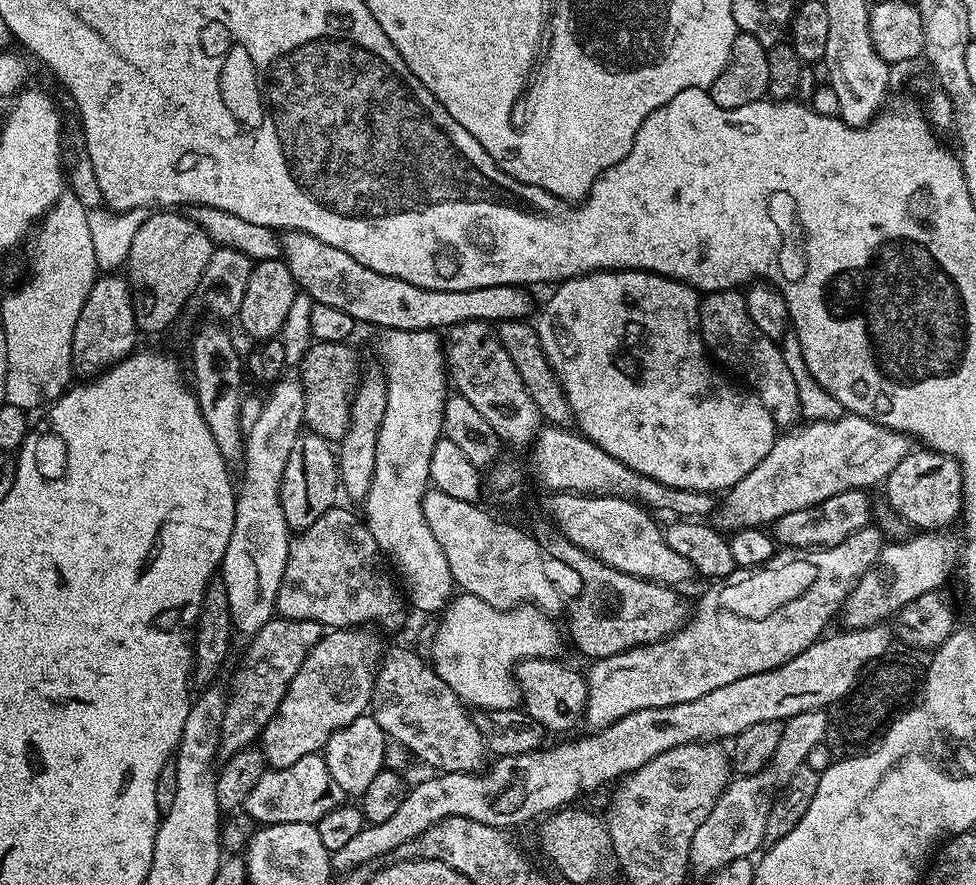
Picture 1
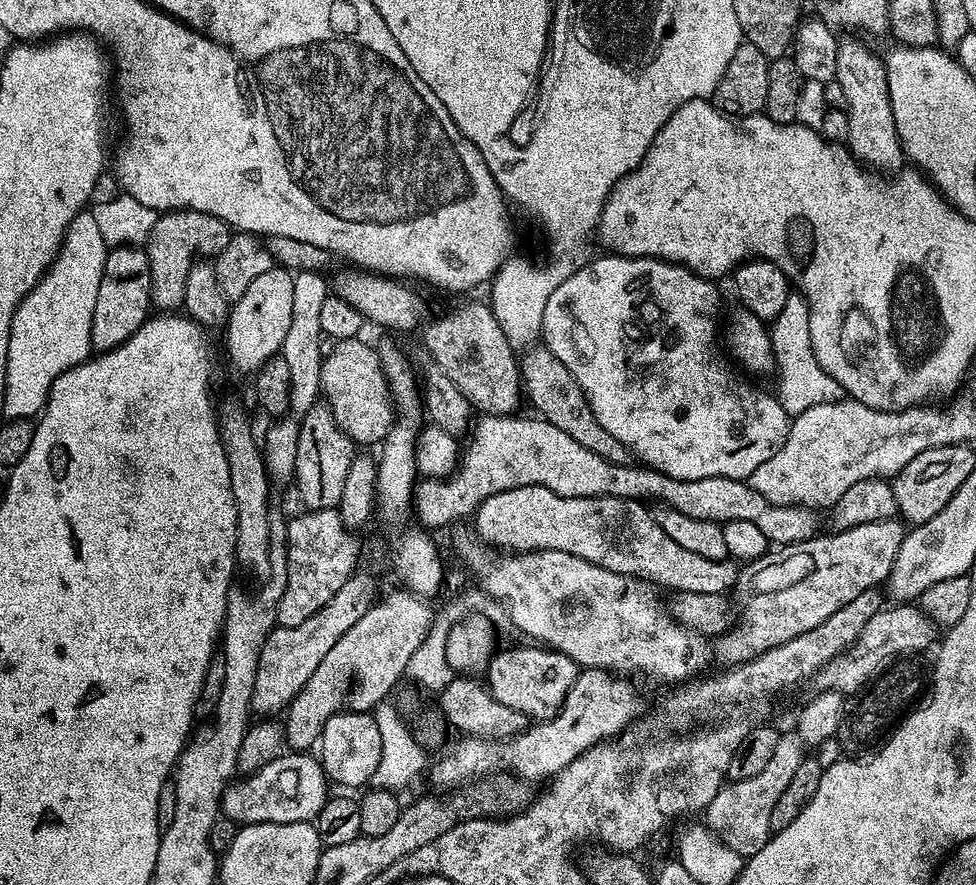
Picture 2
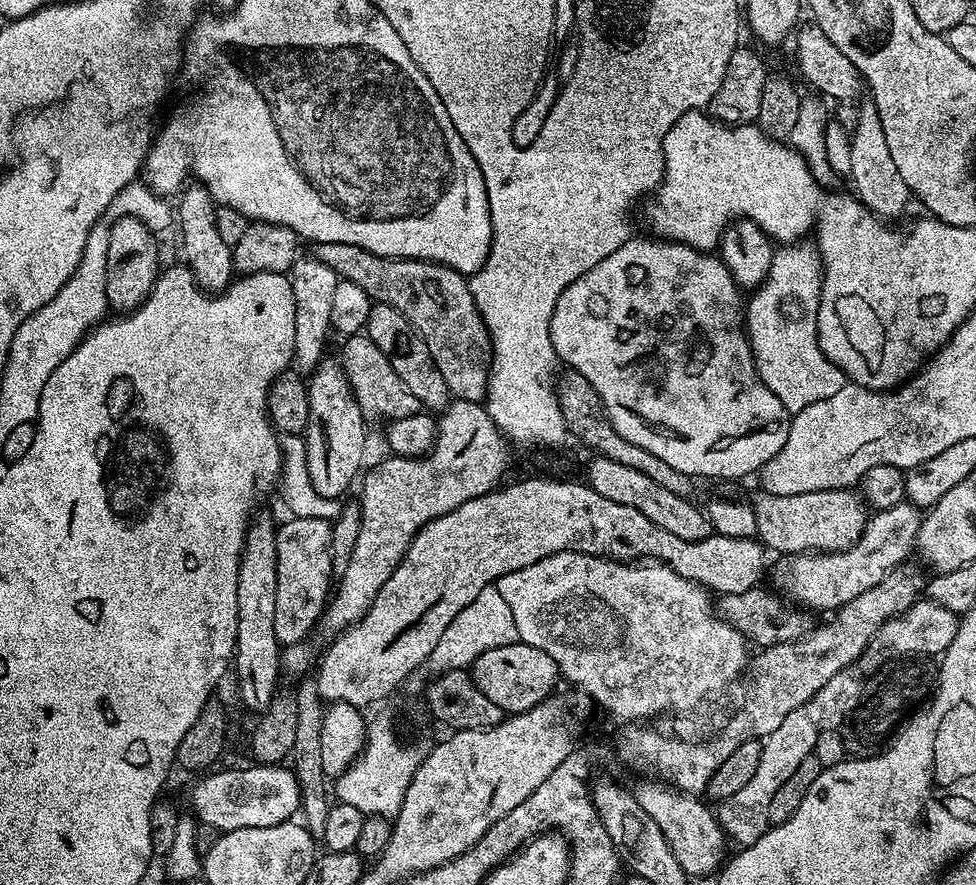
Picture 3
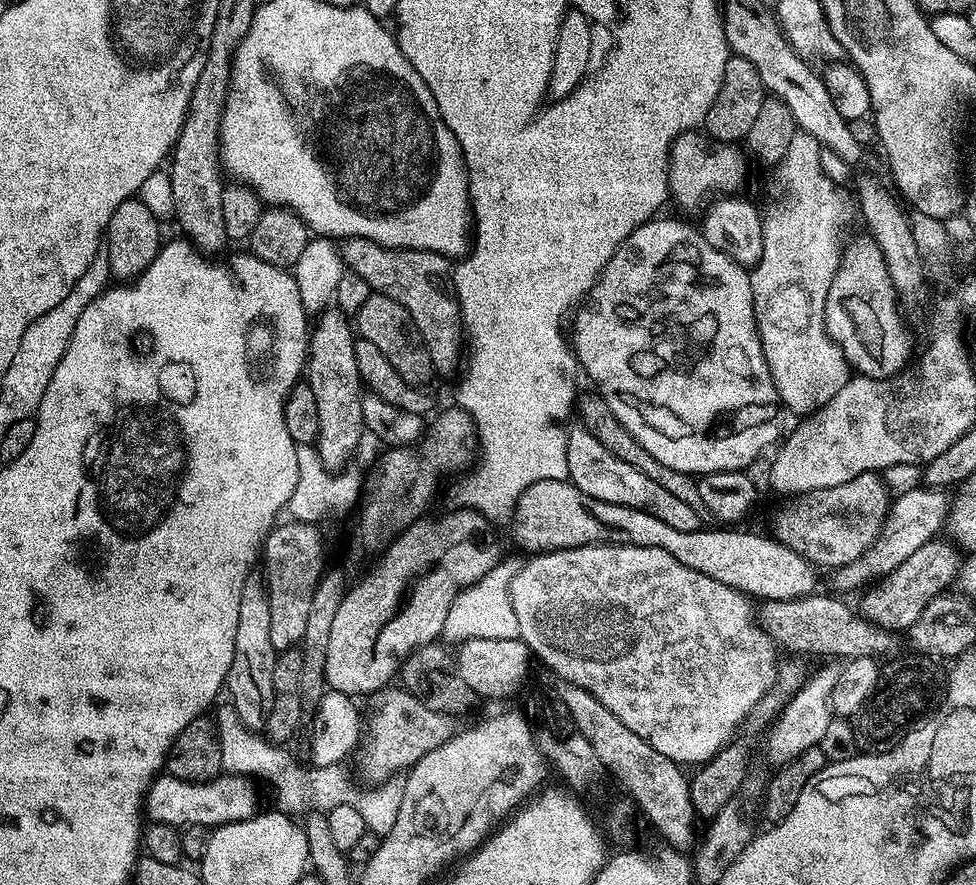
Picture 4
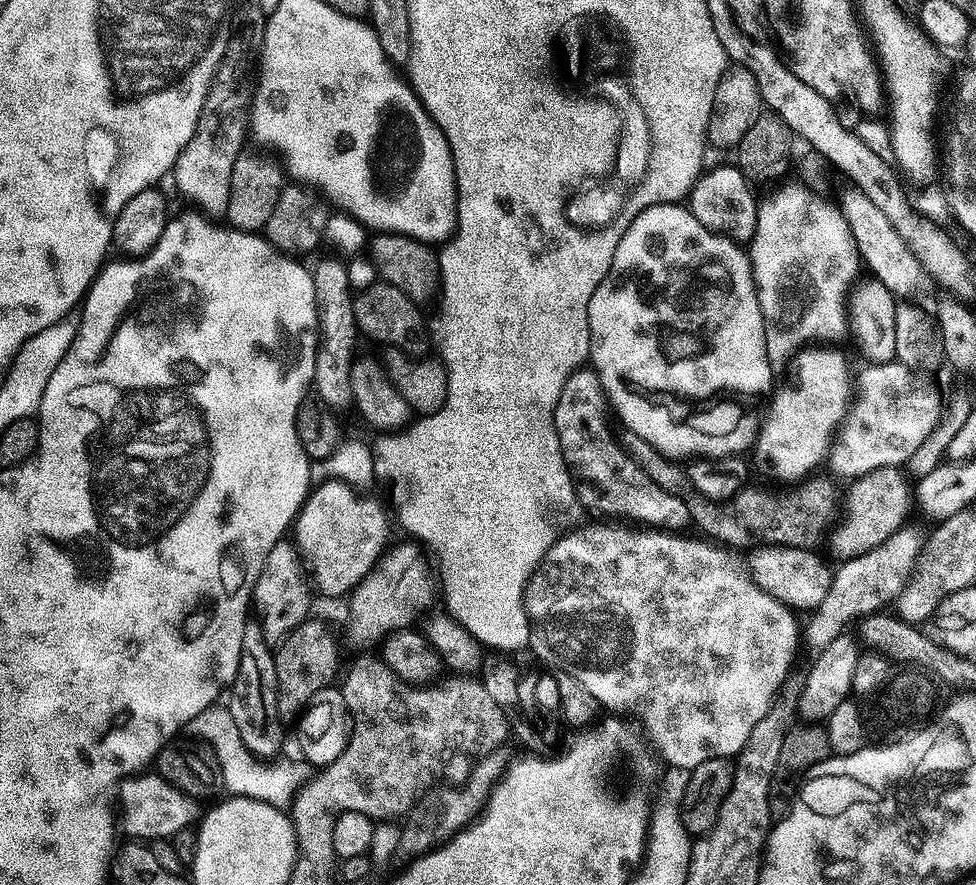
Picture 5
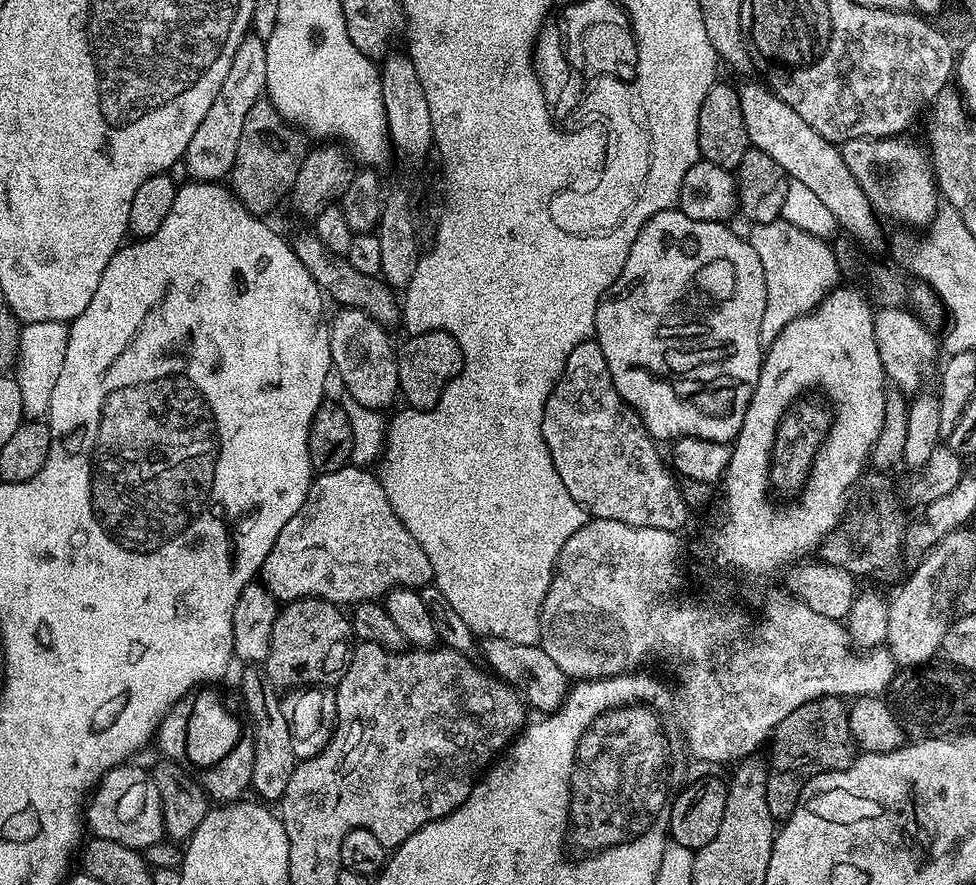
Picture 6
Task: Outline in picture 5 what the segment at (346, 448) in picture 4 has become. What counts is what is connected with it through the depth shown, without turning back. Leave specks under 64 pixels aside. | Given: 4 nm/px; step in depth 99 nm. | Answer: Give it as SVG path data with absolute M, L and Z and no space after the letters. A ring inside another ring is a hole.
M320 260L311 269L316 295L316 309L320 315L320 346L316 350L314 392L319 399L333 410L341 410L352 404L350 372L354 361L352 351L358 341L358 329L352 309L353 288L347 277L347 263L340 260Z

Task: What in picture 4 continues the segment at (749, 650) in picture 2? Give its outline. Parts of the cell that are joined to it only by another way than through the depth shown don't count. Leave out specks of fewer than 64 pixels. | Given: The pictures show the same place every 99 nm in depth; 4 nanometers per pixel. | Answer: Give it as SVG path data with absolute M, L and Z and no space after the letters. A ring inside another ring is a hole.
M921 486L896 496L889 505L889 514L884 520L884 531L879 539L868 548L866 554L846 567L839 569L838 584L842 588L854 588L867 585L872 580L886 577L900 566L915 550L919 550L928 541L935 539L947 523L950 511L950 500L943 489L932 486ZM868 581L868 582L867 582Z

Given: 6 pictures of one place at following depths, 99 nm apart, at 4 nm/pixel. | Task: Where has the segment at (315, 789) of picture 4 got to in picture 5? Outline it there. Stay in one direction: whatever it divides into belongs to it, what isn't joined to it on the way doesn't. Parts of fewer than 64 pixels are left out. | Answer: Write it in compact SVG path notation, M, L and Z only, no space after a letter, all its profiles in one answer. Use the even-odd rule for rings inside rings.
M215 704L196 714L187 723L184 732L186 736L189 735L187 736L189 739L200 739L212 749L215 757L218 758L220 773L223 776L223 789L229 795L254 798L284 810L291 805L301 785L311 779L312 768L307 761L296 758L294 762L278 760L272 763L254 756L242 742L233 715L225 705Z

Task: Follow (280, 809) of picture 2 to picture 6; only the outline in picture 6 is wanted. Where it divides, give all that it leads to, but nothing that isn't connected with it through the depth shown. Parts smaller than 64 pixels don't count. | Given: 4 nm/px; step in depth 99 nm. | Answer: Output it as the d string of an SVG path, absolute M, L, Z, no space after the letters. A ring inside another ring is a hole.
M125 762L119 768L112 768L101 778L94 791L86 800L86 828L92 831L93 837L110 842L122 842L122 846L130 846L137 850L150 847L154 842L165 839L164 819L162 818L162 802L158 790L154 786L149 769L135 768L135 763Z

